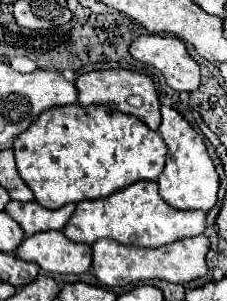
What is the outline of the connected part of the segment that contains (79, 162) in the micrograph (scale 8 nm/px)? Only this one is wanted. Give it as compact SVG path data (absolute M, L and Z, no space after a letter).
M106 106L50 108L16 138L16 166L22 180L44 208L110 196L138 180L158 180L164 170L166 144L158 132L130 114Z

